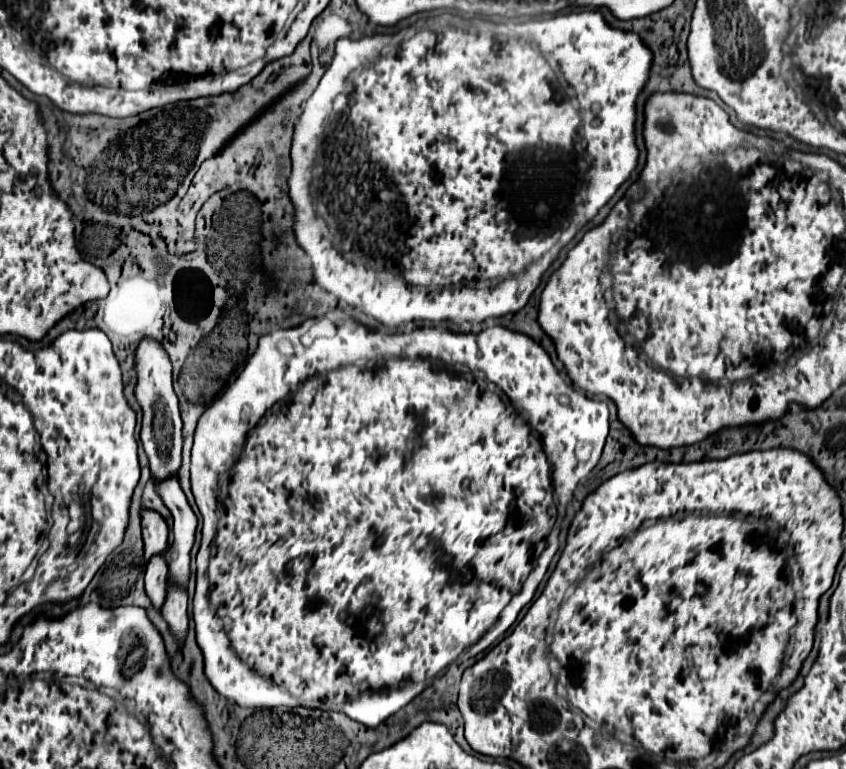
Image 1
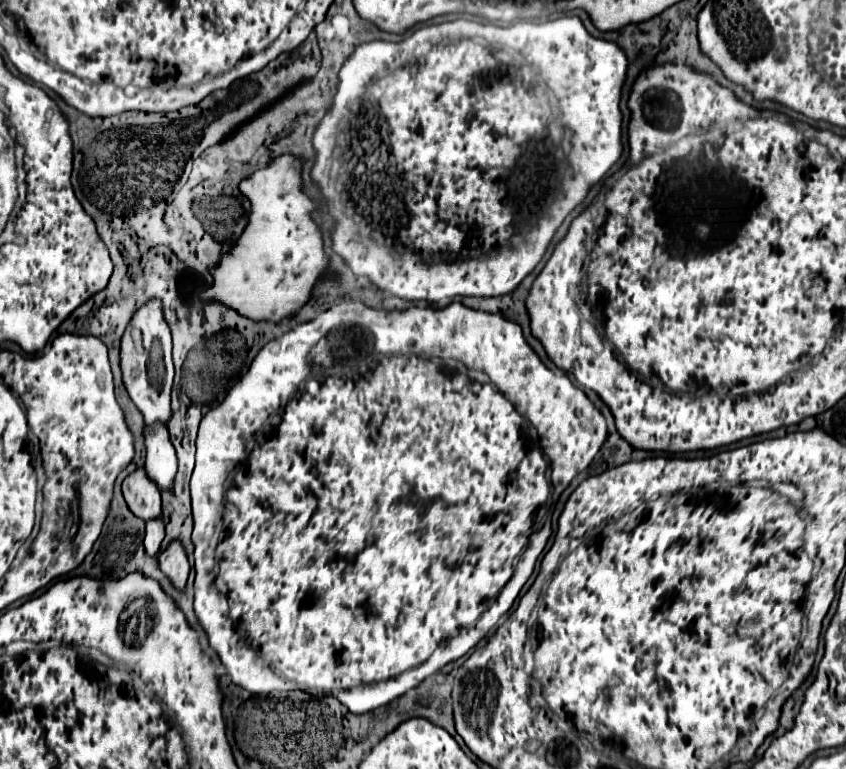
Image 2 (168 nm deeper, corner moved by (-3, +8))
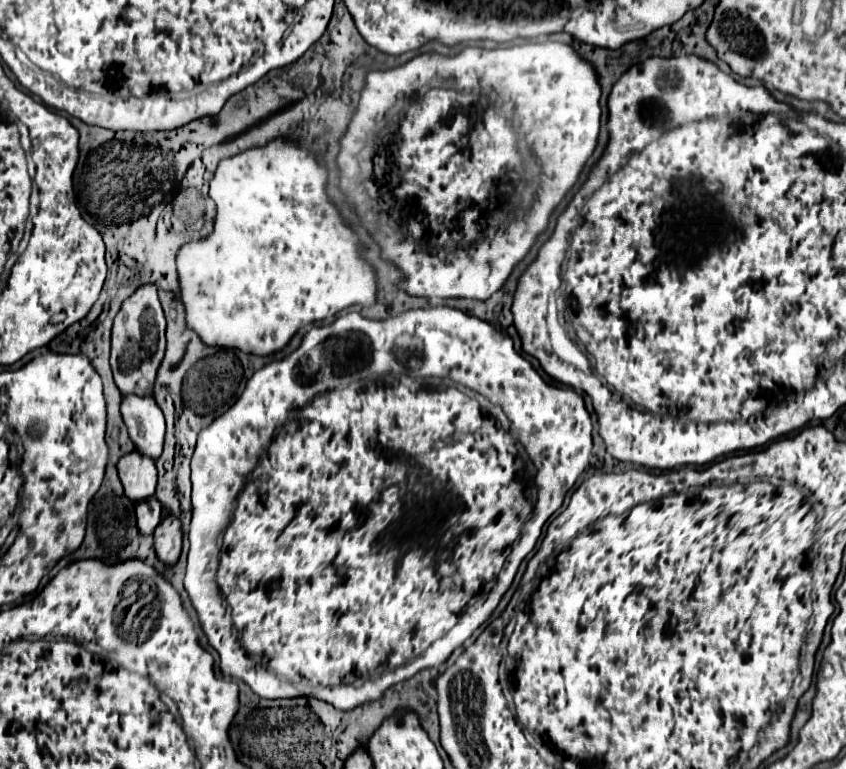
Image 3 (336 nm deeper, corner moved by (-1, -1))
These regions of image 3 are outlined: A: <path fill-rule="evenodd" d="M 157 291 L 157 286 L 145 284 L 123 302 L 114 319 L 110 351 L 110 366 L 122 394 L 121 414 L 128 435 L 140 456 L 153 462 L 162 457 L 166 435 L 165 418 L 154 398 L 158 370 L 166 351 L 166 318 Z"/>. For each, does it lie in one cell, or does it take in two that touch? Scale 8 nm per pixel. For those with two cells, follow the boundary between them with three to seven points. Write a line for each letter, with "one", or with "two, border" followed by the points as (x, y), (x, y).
A: two, border (122, 396), (138, 395), (153, 396)

